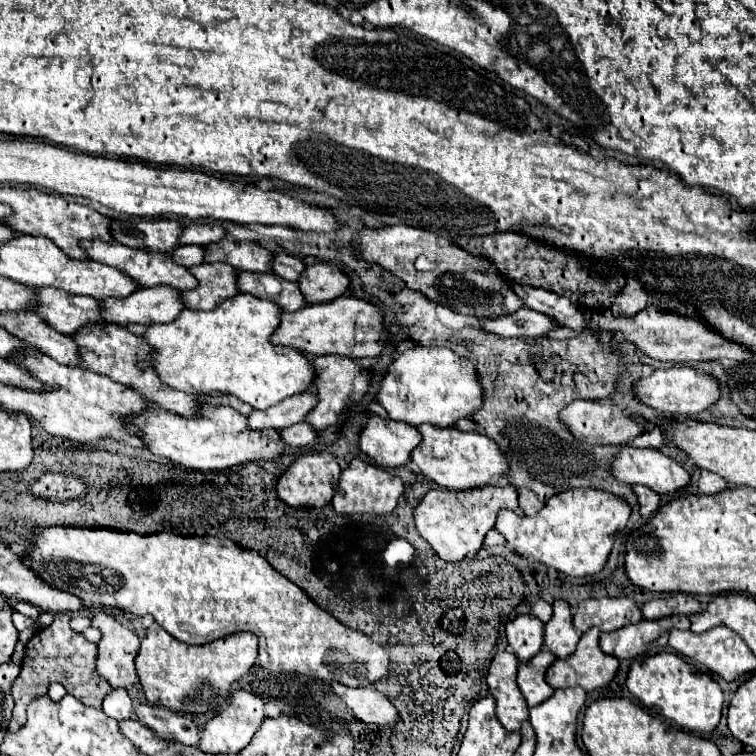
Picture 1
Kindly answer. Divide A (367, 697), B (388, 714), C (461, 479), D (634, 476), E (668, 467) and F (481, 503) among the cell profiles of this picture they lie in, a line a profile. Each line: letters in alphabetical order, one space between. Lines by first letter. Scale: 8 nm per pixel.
A B
C
D E
F

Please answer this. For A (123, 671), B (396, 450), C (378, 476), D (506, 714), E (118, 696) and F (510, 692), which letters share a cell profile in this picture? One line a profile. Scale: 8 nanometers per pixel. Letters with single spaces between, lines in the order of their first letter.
A
B
C
D F
E

